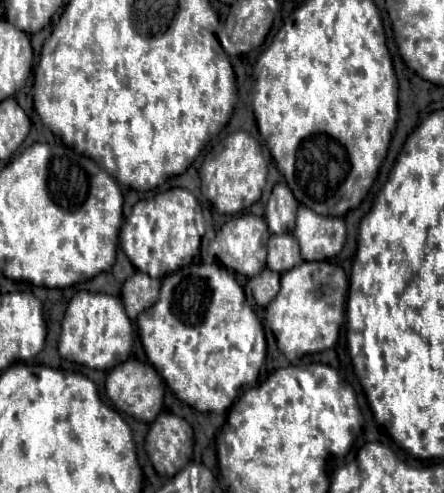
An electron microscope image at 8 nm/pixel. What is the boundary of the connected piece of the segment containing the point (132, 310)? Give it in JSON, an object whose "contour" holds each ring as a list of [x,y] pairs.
{"contour":[[[141,271],[131,275],[121,287],[121,299],[129,319],[135,321],[143,309],[153,305],[153,301],[157,301],[157,293],[159,293],[157,279],[151,279],[147,273]]]}

